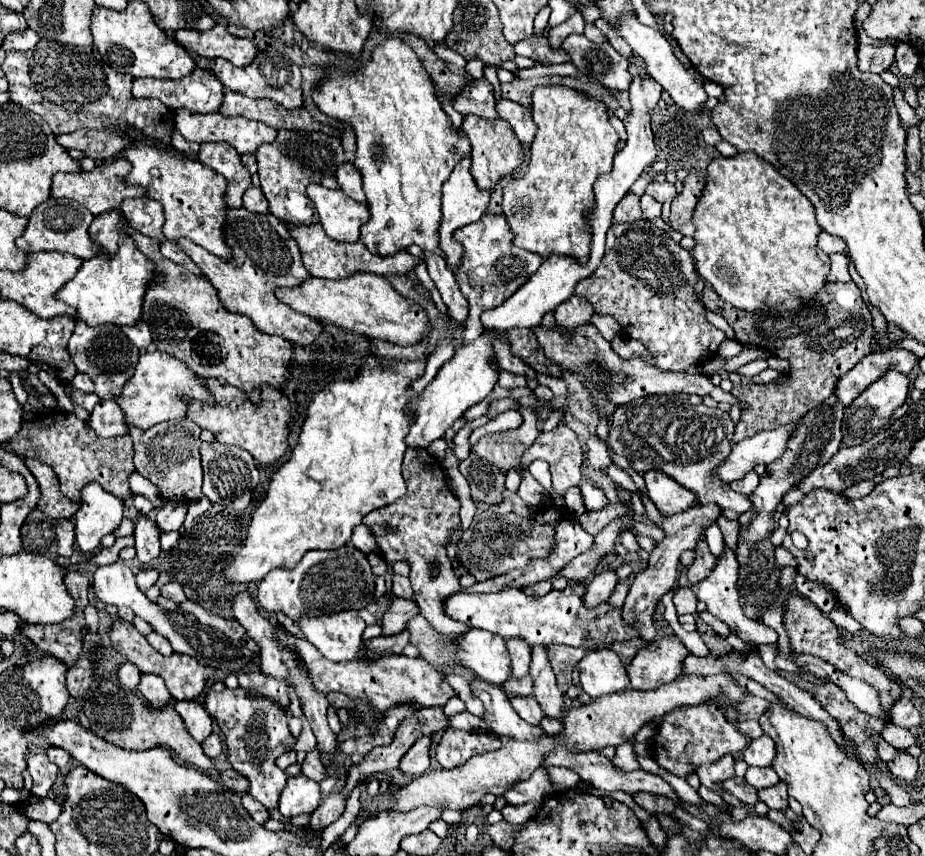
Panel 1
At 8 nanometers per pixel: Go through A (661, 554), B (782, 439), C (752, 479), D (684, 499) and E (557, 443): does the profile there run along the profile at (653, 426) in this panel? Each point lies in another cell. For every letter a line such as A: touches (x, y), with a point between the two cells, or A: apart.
A: touches (710, 503)
B: touches (720, 465)
C: touches (736, 491)
D: touches (675, 481)
E: apart

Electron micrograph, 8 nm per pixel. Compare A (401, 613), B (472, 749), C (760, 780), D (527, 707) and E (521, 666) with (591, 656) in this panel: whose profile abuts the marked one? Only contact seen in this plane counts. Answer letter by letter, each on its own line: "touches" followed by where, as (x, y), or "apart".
A: apart
B: apart
C: apart
D: apart
E: apart

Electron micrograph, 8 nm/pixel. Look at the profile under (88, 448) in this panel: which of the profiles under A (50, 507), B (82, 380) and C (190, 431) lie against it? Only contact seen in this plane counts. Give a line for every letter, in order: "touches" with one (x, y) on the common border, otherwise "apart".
A: touches (55, 475)
B: apart
C: touches (133, 451)

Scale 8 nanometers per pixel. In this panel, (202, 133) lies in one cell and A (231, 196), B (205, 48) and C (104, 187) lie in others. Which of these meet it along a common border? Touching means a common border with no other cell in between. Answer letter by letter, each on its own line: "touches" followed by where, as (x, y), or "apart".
A: touches (223, 141)
B: apart
C: apart

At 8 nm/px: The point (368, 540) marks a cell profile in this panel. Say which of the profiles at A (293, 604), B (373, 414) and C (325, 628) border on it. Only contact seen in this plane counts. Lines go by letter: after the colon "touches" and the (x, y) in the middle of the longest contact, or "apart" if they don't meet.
A: touches (362, 551)
B: touches (353, 530)
C: apart

